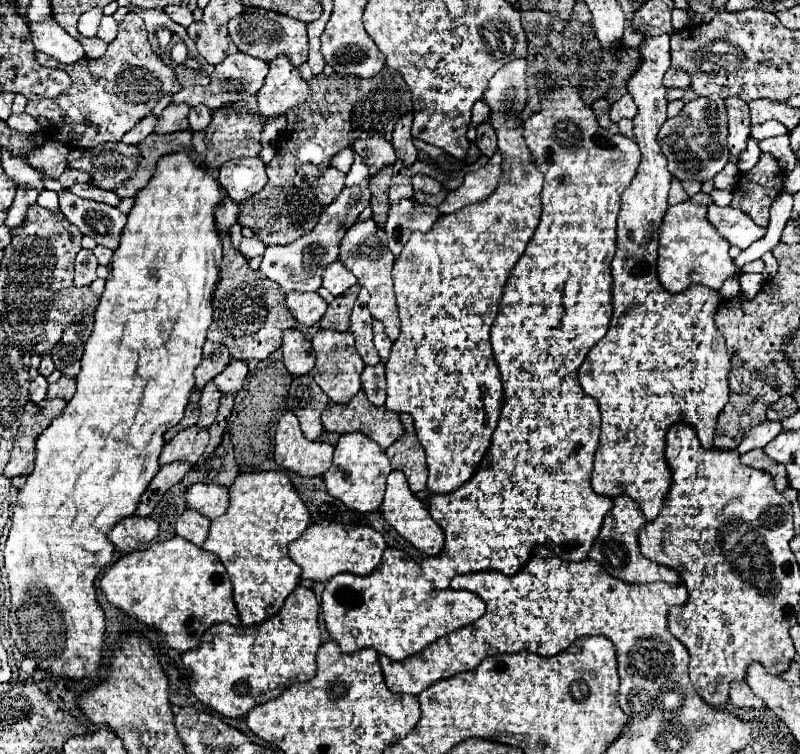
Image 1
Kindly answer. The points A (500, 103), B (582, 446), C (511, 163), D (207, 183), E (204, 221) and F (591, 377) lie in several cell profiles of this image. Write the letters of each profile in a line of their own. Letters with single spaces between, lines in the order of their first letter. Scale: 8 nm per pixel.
A C
B
D E
F

